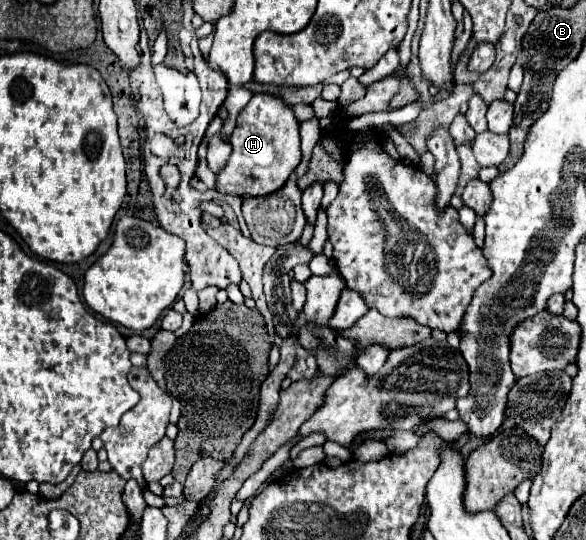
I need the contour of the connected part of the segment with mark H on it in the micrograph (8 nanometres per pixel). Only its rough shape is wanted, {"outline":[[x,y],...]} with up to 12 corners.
{"outline":[[271,94],[239,112],[215,190],[271,194],[301,162],[297,118]]}

